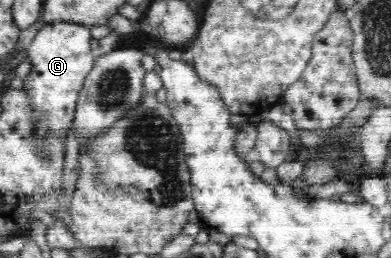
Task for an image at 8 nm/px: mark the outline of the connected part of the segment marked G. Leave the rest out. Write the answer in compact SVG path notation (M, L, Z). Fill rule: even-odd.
M56 21L44 25L30 43L26 56L30 59L32 67L26 80L23 81L23 88L33 107L31 136L37 145L48 137L65 139L68 135L80 97L80 89L97 56L94 49L90 28L69 21Z

